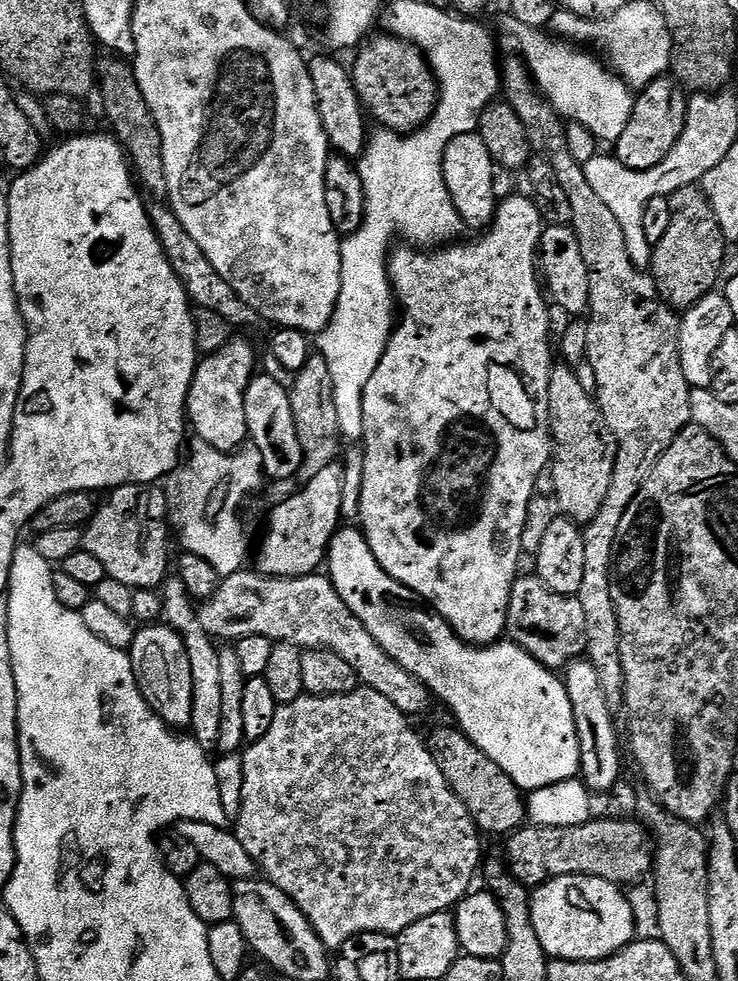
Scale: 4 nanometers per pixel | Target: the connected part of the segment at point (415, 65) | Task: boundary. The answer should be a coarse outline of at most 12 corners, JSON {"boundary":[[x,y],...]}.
{"boundary":[[389,34],[351,65],[365,111],[387,131],[432,116],[438,85],[415,45]]}

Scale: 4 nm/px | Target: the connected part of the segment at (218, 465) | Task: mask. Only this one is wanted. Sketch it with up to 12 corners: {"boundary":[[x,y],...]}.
{"boundary":[[193,437],[166,484],[170,520],[183,551],[224,570],[210,518],[212,488],[232,453]]}

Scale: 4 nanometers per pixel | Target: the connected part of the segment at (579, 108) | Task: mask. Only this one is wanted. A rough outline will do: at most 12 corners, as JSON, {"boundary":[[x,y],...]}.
{"boundary":[[515,30],[536,87],[597,141],[622,138],[634,92],[590,53]]}

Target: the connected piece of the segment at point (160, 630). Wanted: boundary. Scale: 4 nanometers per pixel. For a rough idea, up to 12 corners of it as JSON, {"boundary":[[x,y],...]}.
{"boundary":[[141,627],[138,690],[173,730],[191,729],[194,686],[180,635]]}

